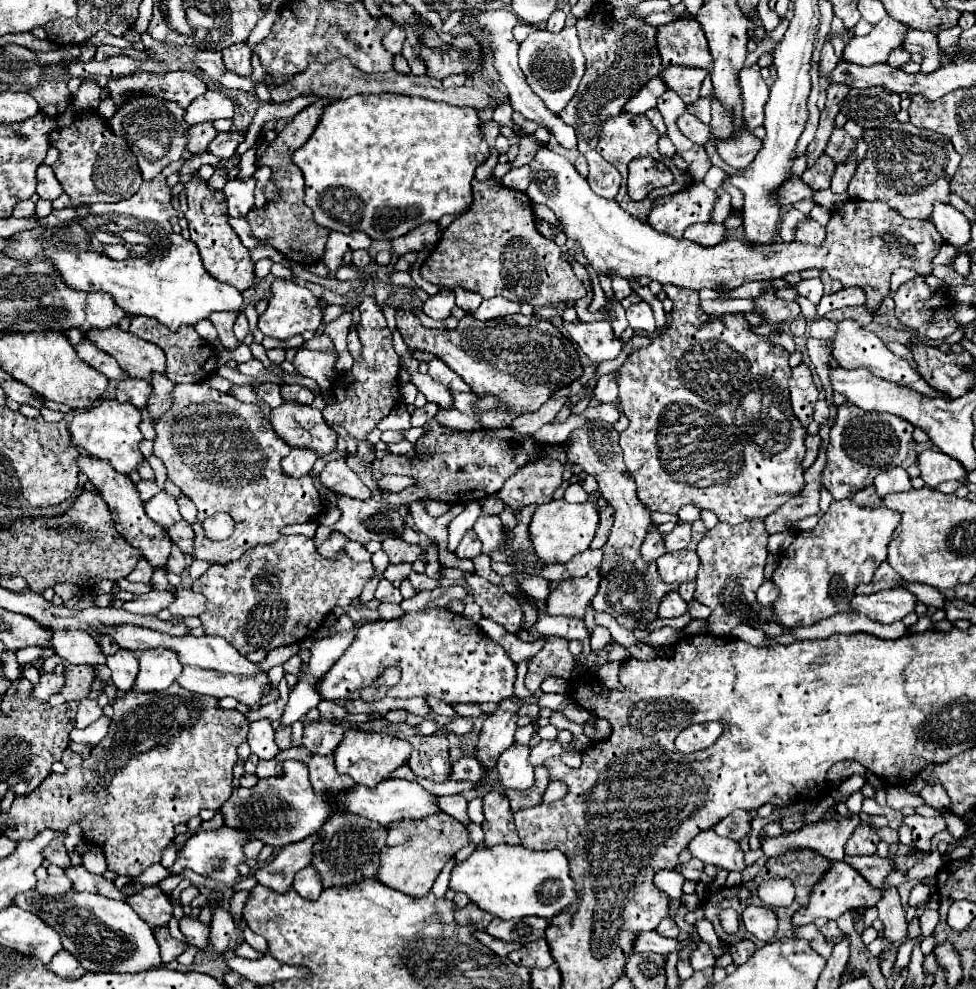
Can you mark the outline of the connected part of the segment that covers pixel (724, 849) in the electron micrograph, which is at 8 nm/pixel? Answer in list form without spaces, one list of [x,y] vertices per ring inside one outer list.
[[[703,830],[701,834],[697,834],[687,846],[687,850],[691,852],[693,858],[703,860],[705,864],[713,864],[717,868],[737,870],[737,872],[745,870],[743,850],[739,842],[731,838],[721,838],[713,830]]]

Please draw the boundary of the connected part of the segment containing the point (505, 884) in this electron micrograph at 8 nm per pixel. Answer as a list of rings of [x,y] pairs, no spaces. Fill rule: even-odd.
[[[511,844],[477,848],[467,860],[453,868],[449,888],[453,892],[467,894],[479,910],[501,920],[523,916],[541,916],[549,920],[563,908],[577,902],[573,880],[569,876],[569,862],[563,852],[537,852]]]

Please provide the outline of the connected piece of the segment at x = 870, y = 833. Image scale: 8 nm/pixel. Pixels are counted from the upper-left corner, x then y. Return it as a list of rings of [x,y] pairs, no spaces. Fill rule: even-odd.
[[[859,824],[859,828],[855,828],[855,832],[845,844],[845,854],[847,856],[867,856],[867,854],[871,856],[877,850],[877,842],[879,842],[877,832],[867,824]]]

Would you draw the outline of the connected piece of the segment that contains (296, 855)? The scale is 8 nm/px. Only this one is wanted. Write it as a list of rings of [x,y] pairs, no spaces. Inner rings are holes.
[[[313,834],[307,840],[283,846],[275,856],[275,860],[271,860],[269,864],[261,866],[255,872],[255,880],[261,886],[269,886],[271,890],[285,892],[293,884],[293,876],[301,868],[311,864],[315,842],[319,842],[319,834]]]

